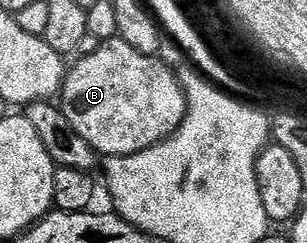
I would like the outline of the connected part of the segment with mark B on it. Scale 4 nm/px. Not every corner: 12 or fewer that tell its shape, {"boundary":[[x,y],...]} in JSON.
{"boundary":[[120,38],[65,73],[59,107],[102,157],[185,117],[176,71]]}

